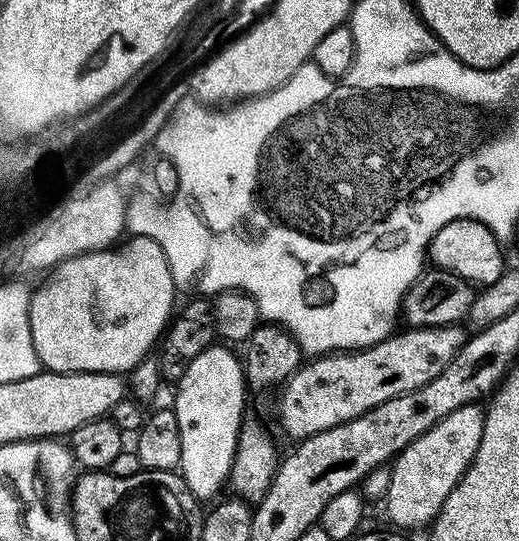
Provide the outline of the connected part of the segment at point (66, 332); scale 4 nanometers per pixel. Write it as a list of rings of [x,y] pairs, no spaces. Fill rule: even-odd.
[[[142,235],[130,238],[128,241],[130,243],[122,242],[112,249],[103,251],[88,251],[85,255],[76,255],[73,259],[68,259],[67,261],[57,264],[56,267],[48,272],[49,279],[42,281],[41,288],[39,288],[38,291],[36,288],[36,290],[30,294],[29,324],[31,325],[31,341],[35,345],[37,360],[40,361],[44,370],[112,371],[114,373],[128,373],[158,346],[159,340],[165,335],[171,322],[171,316],[175,311],[175,307],[173,309],[175,288],[173,286],[173,278],[171,277],[171,269],[167,265],[167,257],[163,253],[163,249],[155,241],[151,241]]]

